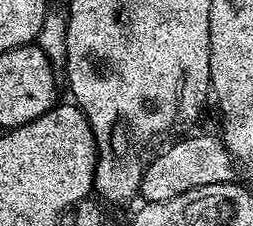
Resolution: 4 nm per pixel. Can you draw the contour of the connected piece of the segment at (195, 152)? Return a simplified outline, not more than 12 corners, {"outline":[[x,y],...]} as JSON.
{"outline":[[218,136],[183,137],[146,164],[138,196],[177,199],[233,177]]}

